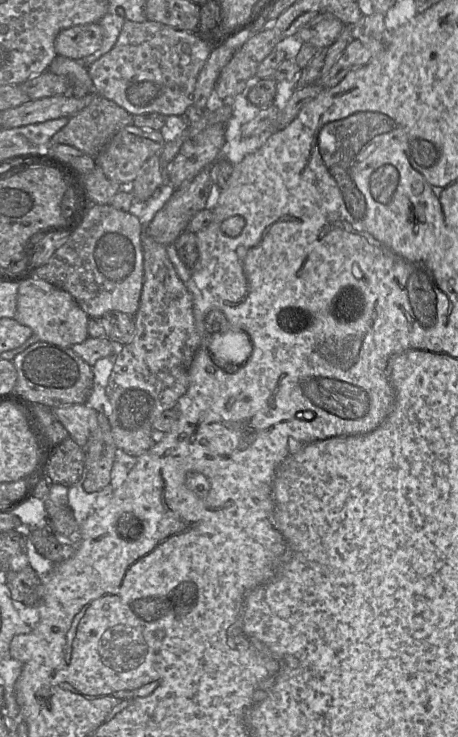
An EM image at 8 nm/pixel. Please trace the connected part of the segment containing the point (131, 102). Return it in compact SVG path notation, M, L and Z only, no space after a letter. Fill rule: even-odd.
M126 21L114 47L88 67L95 91L101 97L115 102L132 115L159 113L164 116L183 115L193 104L198 75L211 49L193 32L174 29L160 22Z

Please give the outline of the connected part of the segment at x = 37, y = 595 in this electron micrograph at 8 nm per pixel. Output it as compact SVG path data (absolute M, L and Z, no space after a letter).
M30 566L7 572L6 585L12 599L27 606L38 606L43 596L43 582Z

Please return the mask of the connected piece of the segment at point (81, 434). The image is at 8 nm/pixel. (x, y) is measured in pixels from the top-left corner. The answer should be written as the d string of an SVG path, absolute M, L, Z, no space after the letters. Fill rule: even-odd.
M86 403L57 407L52 411L69 432L70 438L85 449L97 429L98 412Z

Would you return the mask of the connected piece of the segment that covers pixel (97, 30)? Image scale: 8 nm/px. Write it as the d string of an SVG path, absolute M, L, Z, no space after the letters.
M99 23L76 25L58 33L55 50L57 55L82 60L98 51L102 43L103 28Z

